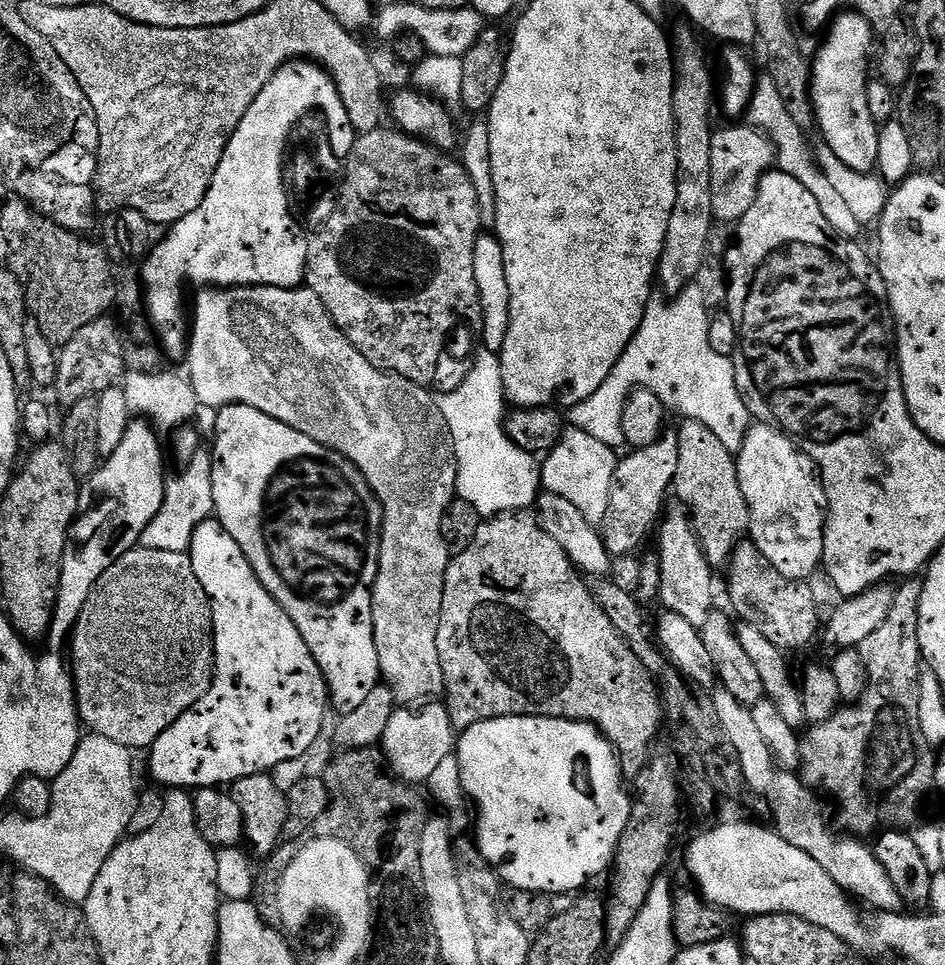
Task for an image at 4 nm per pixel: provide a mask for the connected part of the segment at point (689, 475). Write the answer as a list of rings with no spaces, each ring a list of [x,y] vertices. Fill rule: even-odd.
[[[684,420],[681,428],[675,429],[678,438],[678,470],[674,483],[675,499],[688,509],[692,517],[692,527],[696,529],[696,537],[700,540],[702,550],[706,554],[708,563],[713,569],[720,570],[727,565],[732,558],[732,551],[741,543],[740,536],[749,531],[750,510],[746,506],[746,494],[742,494],[742,486],[738,482],[738,470],[736,469],[736,456],[726,446],[722,446],[718,434],[702,422],[697,420]]]

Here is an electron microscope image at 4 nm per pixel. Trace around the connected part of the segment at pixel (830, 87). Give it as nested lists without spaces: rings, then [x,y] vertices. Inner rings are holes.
[[[848,10],[843,14],[836,17],[832,21],[830,27],[827,29],[826,35],[828,35],[828,41],[820,48],[820,53],[817,54],[816,60],[814,56],[814,63],[812,64],[812,102],[816,105],[816,124],[822,135],[823,143],[828,144],[831,150],[834,150],[834,154],[850,167],[852,170],[871,173],[878,164],[878,134],[880,133],[877,122],[874,118],[870,118],[870,106],[866,106],[866,90],[870,83],[870,75],[868,76],[868,55],[873,55],[874,44],[872,48],[872,31],[874,31],[873,25],[869,23],[867,17],[860,15],[856,10]]]

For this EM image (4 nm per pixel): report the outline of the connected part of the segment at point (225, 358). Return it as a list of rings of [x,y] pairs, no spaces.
[[[257,284],[250,288],[213,288],[205,287],[196,296],[196,313],[190,316],[190,339],[188,342],[188,351],[186,353],[186,365],[188,371],[186,377],[192,384],[194,394],[197,395],[199,403],[204,408],[212,408],[211,410],[219,410],[227,406],[227,404],[245,404],[254,410],[262,410],[262,414],[270,414],[270,418],[274,418],[278,422],[282,422],[286,426],[290,426],[294,430],[298,430],[302,434],[306,434],[306,438],[314,438],[314,442],[318,442],[322,446],[326,446],[330,450],[334,450],[338,454],[342,454],[350,462],[354,462],[354,466],[358,466],[358,470],[366,478],[366,482],[370,486],[370,490],[374,490],[374,494],[378,498],[378,502],[384,511],[384,529],[380,535],[380,561],[378,562],[378,574],[376,581],[372,587],[372,617],[374,618],[374,646],[378,650],[378,658],[380,659],[380,675],[383,683],[393,692],[395,699],[400,702],[412,702],[408,700],[418,700],[417,702],[427,701],[429,698],[436,698],[444,691],[444,671],[442,670],[442,662],[438,658],[438,622],[442,614],[442,594],[444,593],[444,579],[446,578],[446,570],[448,569],[448,561],[450,559],[450,545],[444,541],[442,534],[442,514],[446,514],[446,510],[452,505],[456,496],[456,451],[452,445],[452,431],[448,429],[446,418],[442,414],[442,410],[436,404],[436,396],[425,385],[415,384],[401,376],[393,376],[391,372],[383,372],[381,368],[374,367],[370,362],[366,362],[366,358],[362,358],[362,354],[355,348],[346,338],[346,334],[342,334],[342,330],[330,318],[330,314],[326,310],[326,306],[322,306],[322,298],[318,298],[318,294],[314,294],[314,290],[310,290],[306,286],[298,288],[275,288],[274,286],[266,286],[265,284]]]

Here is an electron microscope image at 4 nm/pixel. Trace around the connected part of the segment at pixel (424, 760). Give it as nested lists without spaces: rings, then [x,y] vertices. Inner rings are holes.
[[[432,700],[423,703],[419,711],[400,706],[391,714],[384,729],[380,748],[388,761],[389,769],[400,779],[413,786],[426,784],[438,770],[443,759],[455,751],[456,728],[445,703]]]

